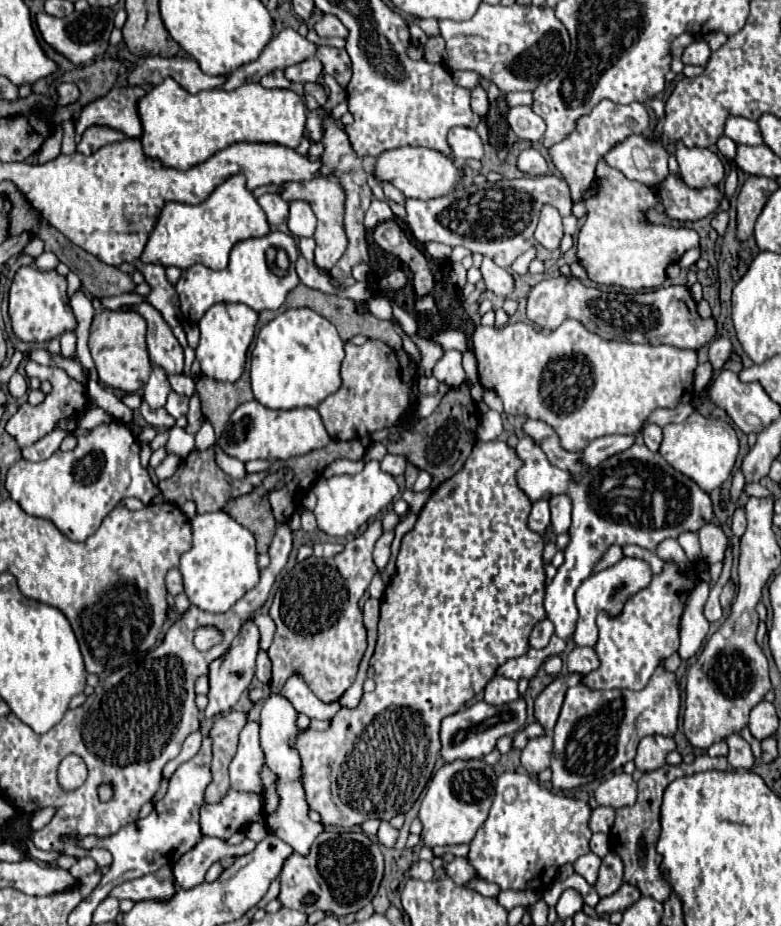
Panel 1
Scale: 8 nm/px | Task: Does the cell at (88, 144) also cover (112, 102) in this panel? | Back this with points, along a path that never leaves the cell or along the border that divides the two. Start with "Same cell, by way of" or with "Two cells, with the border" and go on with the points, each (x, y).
Two cells, with the border (78, 138), (88, 129), (88, 126), (93, 125), (107, 126), (111, 129), (119, 130), (126, 135), (126, 138)

